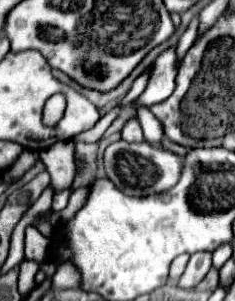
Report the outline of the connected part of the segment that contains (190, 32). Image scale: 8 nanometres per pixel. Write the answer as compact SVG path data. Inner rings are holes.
M195 16L190 25L188 26L187 30L181 36L180 41L176 47L176 53L178 56L178 67L181 64L182 59L184 58L187 50L193 45L197 38L198 34L198 27L199 27L199 16Z

